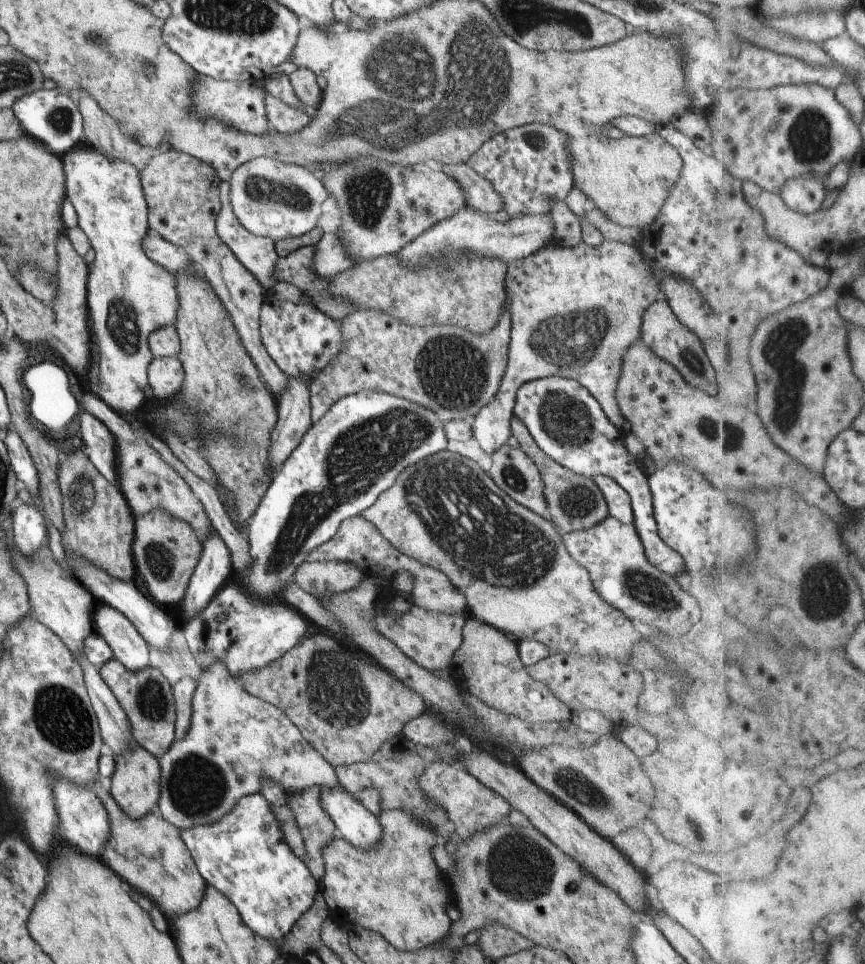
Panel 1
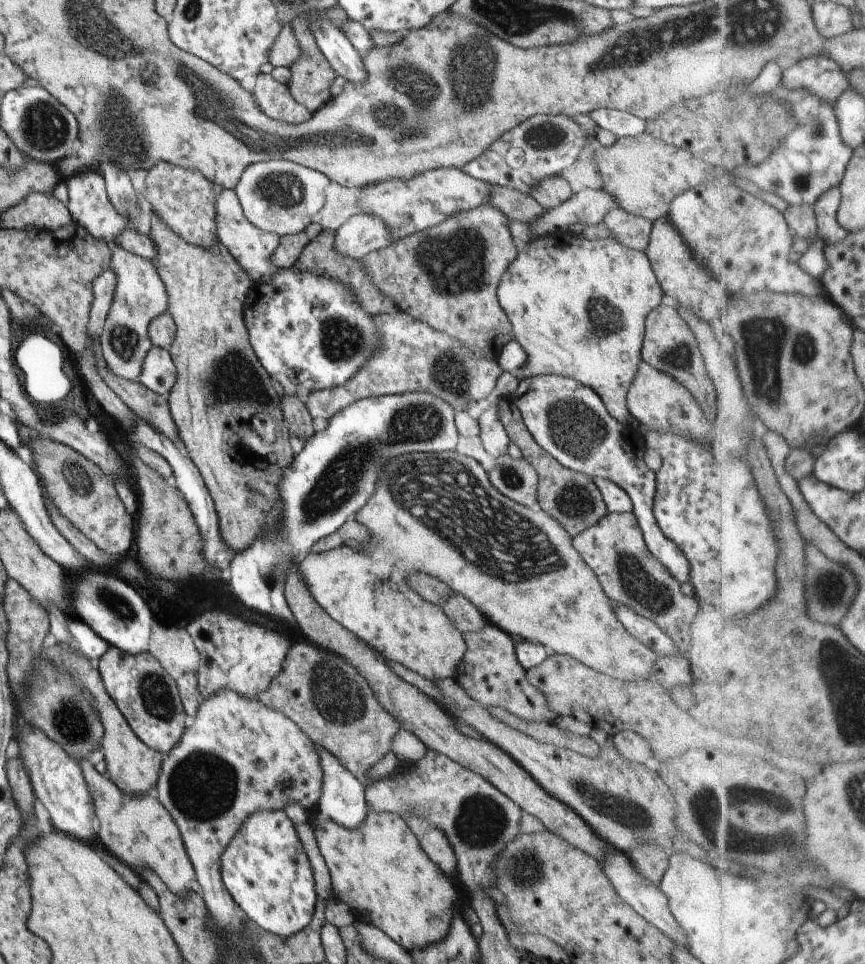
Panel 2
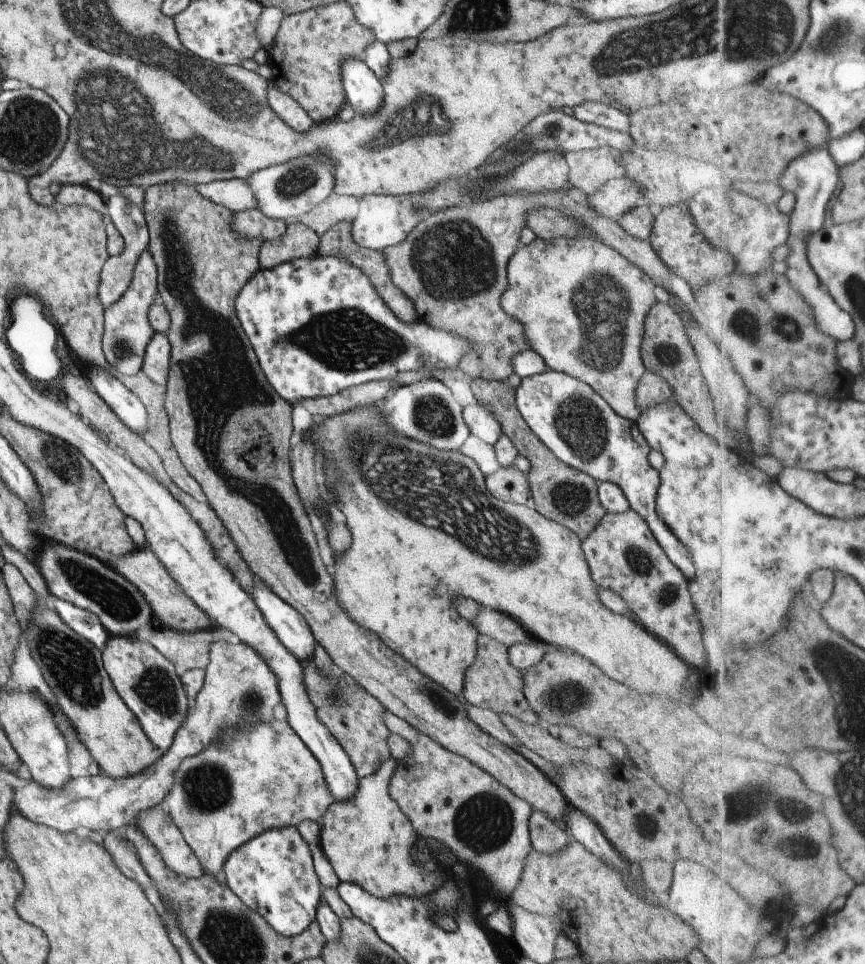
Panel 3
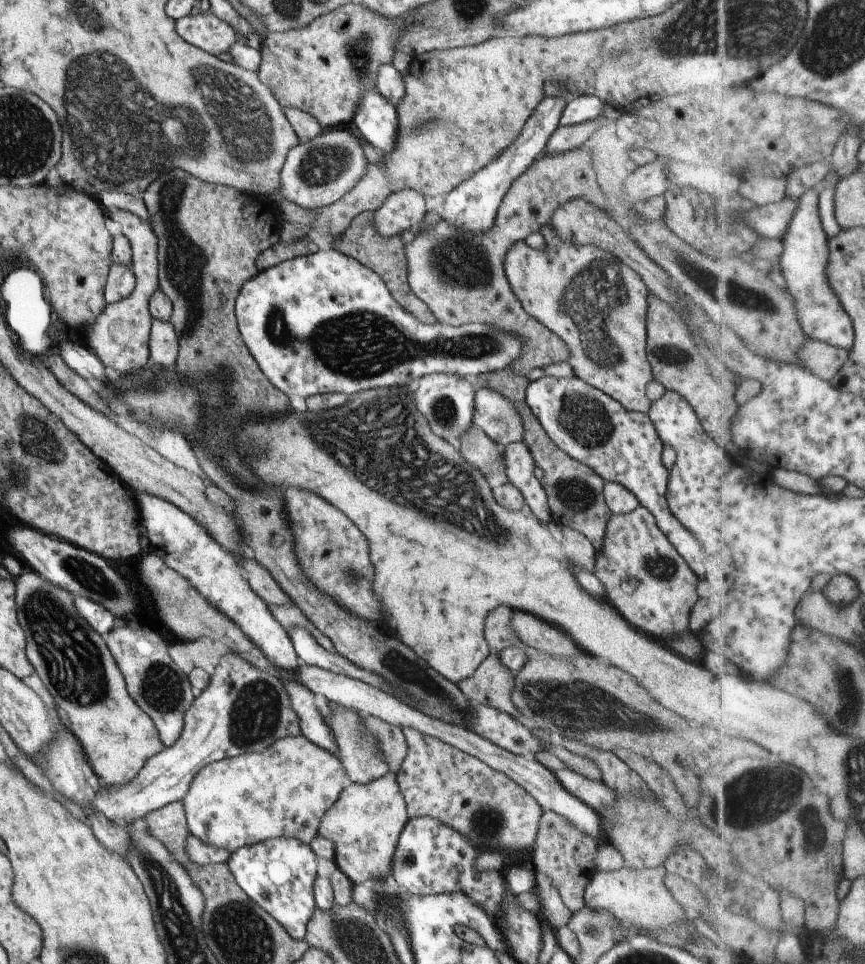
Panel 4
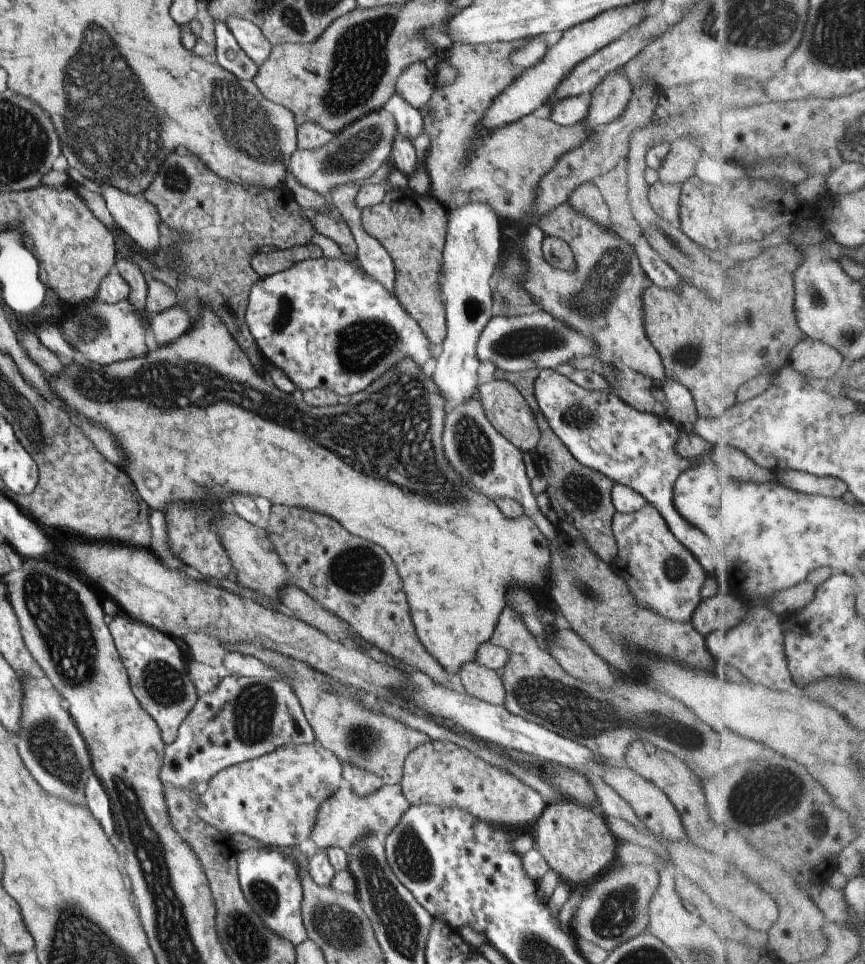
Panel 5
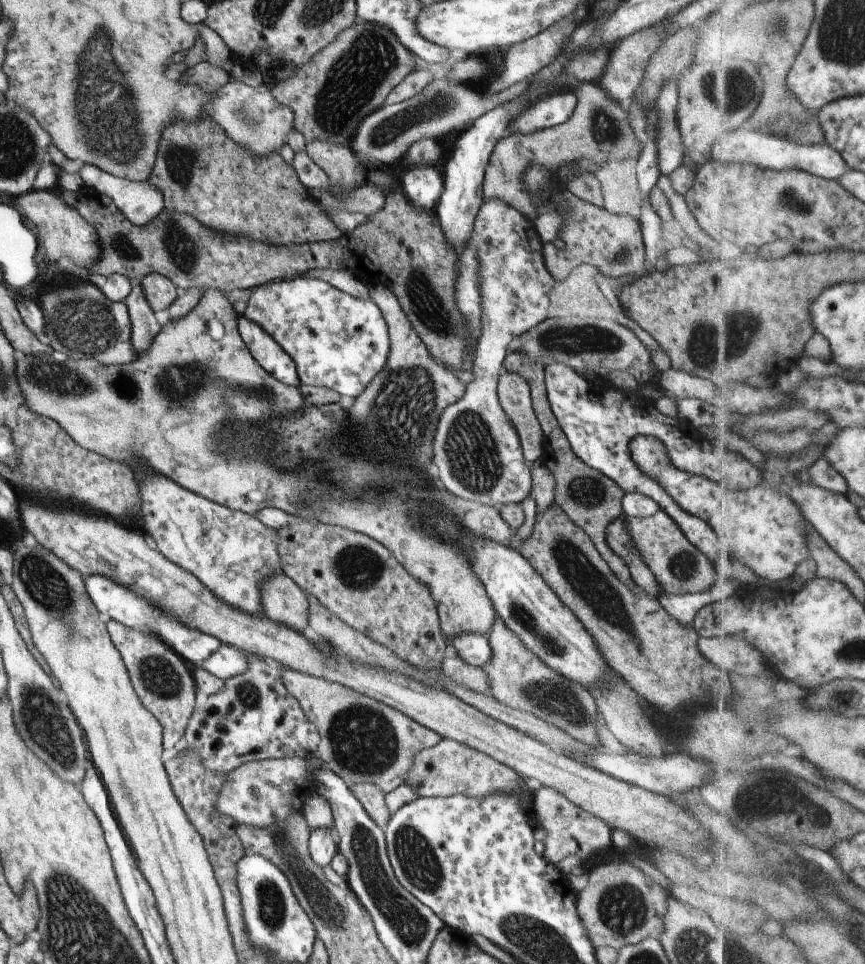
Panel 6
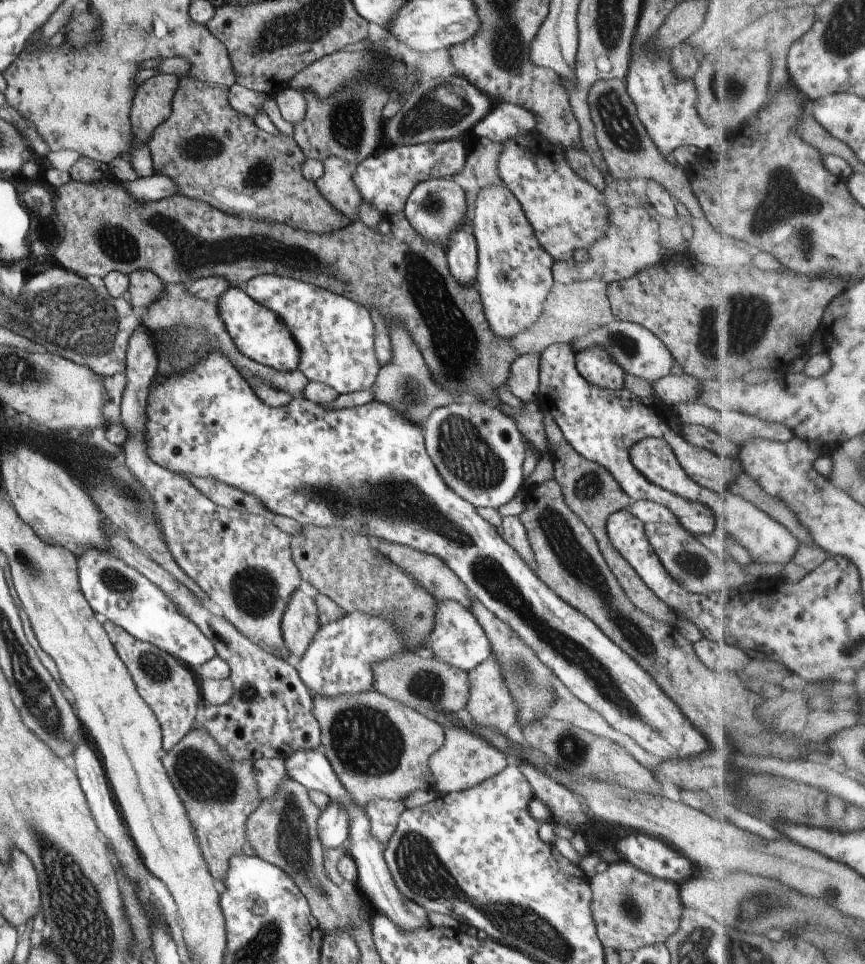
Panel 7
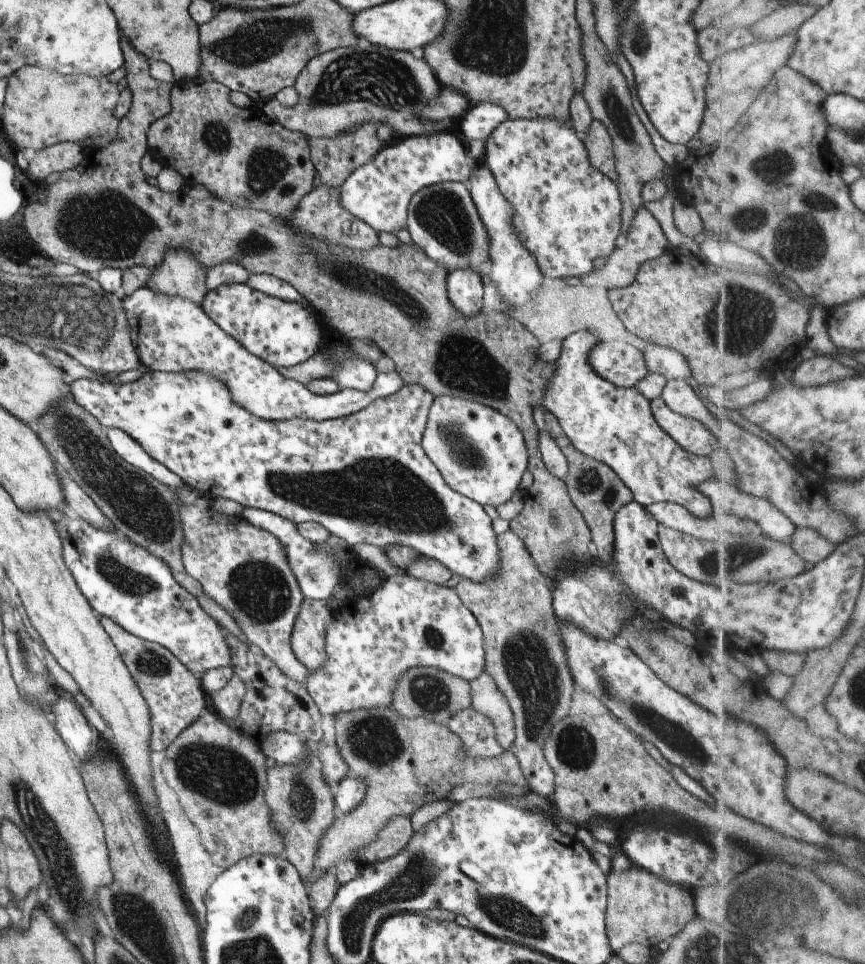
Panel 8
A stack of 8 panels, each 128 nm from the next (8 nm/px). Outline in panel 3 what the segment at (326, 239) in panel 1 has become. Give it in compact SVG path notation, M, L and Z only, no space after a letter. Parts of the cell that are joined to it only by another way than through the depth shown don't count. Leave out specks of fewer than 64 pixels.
M410 195L391 196L365 196L357 200L357 215L351 222L351 238L355 244L369 248L371 250L381 250L382 248L395 245L413 230L413 227L428 217L427 212L417 212L415 210L417 199Z

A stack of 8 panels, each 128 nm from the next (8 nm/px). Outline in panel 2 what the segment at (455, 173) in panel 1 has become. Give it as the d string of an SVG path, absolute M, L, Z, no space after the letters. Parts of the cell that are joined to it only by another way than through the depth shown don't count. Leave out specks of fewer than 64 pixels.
M491 185L489 190L489 206L497 208L501 214L505 214L511 220L519 220L529 224L535 218L539 218L547 208L543 208L529 195L521 194L515 190L499 185Z

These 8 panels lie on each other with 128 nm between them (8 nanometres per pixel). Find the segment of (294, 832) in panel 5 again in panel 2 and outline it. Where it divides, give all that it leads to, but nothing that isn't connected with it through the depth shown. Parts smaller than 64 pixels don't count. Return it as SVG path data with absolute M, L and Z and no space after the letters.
M221 689L209 698L199 699L192 722L186 725L179 742L163 757L153 792L179 830L195 871L195 887L205 904L207 918L213 922L217 932L225 936L242 936L243 933L243 915L223 886L219 874L219 856L231 842L233 834L255 810L282 811L285 804L294 802L306 813L315 811L321 783L317 746L287 716L259 701L249 702L231 690Z

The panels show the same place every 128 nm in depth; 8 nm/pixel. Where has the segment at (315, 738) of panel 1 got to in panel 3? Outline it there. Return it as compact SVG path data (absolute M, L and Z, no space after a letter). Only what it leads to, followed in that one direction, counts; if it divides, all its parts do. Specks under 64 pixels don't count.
M317 668L303 669L303 688L315 708L317 720L339 742L339 746L353 765L357 778L375 774L379 766L390 757L387 740L391 735L382 719L385 710L378 700L368 695L347 676L346 680L339 680L337 676L329 680L327 676L319 674Z

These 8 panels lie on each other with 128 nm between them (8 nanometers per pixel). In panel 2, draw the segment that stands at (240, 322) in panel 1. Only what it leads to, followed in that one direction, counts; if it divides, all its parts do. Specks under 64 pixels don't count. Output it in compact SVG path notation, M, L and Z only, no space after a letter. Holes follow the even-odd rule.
M157 162L153 168L147 170L144 182L145 200L149 202L153 214L163 220L171 232L203 250L209 250L213 246L216 236L216 188L209 180L205 180L199 172ZM279 390L281 396L281 412L285 425L288 429L288 434L302 442L307 442L307 439L314 432L312 431L312 418L306 409L302 400L297 396L287 396Z

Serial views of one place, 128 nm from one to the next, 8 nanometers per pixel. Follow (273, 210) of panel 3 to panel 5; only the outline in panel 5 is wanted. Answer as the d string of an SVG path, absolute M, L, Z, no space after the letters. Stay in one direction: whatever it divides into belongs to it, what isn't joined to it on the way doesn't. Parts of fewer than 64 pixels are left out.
M380 110L374 111L333 134L332 139L321 147L295 149L290 155L287 171L297 184L326 198L336 187L357 185L369 179L388 160L394 133L397 130L393 118L389 114L380 114Z

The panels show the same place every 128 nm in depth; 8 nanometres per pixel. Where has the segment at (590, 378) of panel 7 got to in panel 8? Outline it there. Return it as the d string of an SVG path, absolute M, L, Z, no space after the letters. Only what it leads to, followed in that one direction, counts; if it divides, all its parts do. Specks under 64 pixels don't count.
M599 341L587 352L586 364L597 377L620 388L633 387L647 374L642 352L623 341Z

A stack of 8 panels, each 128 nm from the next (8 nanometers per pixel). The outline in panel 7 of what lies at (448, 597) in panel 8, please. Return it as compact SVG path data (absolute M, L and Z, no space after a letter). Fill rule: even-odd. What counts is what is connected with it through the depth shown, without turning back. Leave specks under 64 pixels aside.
M454 601L436 602L434 628L428 642L418 651L422 655L432 656L437 661L467 672L484 662L492 652L481 626L475 621L471 612L457 605ZM350 613L340 620L321 625L313 634L305 653L293 660L293 668L311 695L333 697L372 690L370 666L395 653L409 653L400 642L396 629L382 617Z

